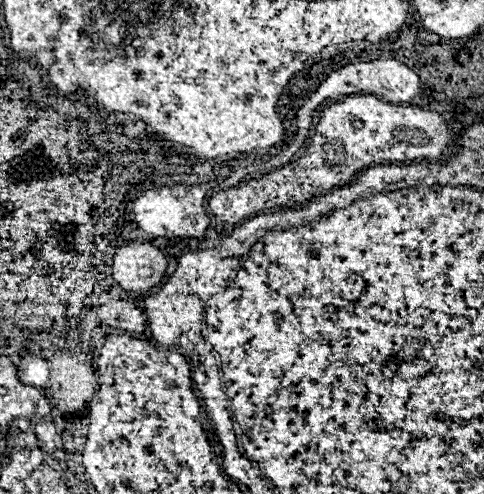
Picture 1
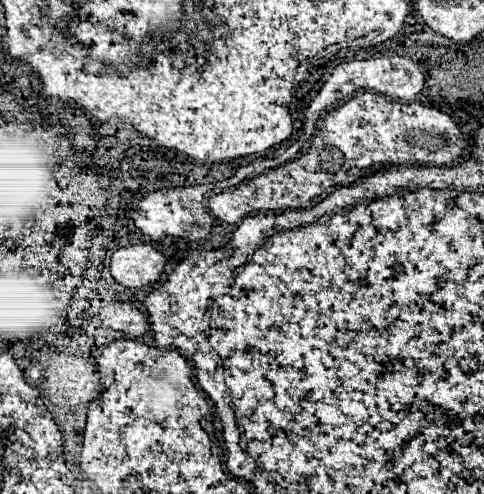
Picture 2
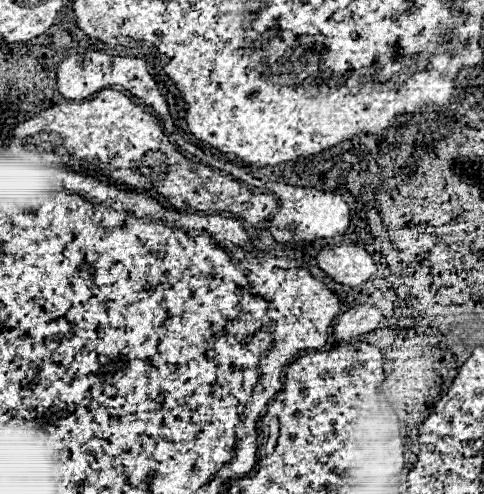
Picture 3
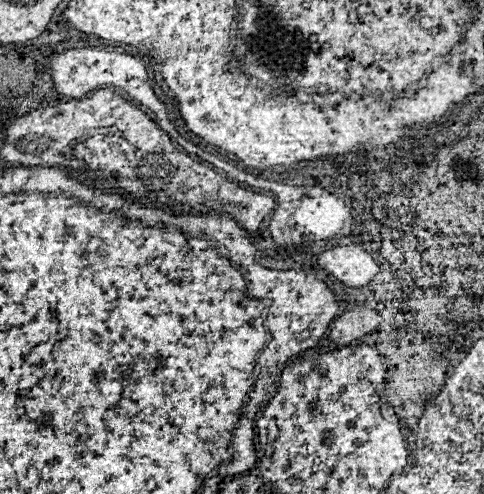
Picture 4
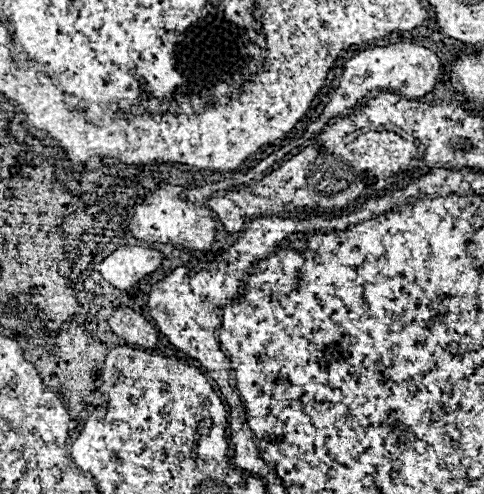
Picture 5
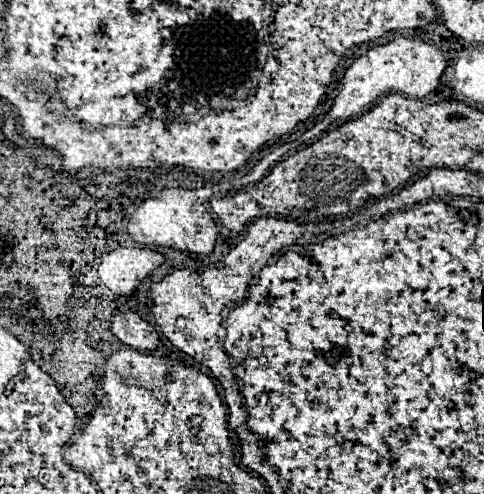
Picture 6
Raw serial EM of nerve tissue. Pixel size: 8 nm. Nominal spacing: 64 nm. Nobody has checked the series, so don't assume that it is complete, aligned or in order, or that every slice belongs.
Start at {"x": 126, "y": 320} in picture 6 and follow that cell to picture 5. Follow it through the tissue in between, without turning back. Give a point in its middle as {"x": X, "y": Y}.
{"x": 126, "y": 323}

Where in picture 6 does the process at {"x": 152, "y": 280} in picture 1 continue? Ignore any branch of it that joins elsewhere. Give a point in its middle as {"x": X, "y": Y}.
{"x": 124, "y": 269}

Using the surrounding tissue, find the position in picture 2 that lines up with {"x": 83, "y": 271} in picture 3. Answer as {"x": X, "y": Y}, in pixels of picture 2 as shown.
{"x": 400, "y": 271}

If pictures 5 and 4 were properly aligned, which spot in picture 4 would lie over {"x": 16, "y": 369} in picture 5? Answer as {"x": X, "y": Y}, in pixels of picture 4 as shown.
{"x": 467, "y": 369}

